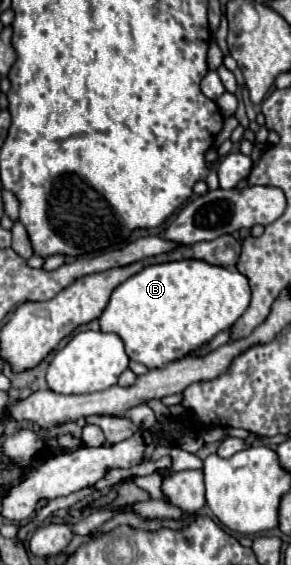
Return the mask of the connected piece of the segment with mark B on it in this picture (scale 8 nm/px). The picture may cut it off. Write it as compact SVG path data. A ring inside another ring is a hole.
M203 260L165 262L165 264L147 266L139 274L119 284L113 290L111 300L105 306L103 314L99 316L99 324L101 324L101 332L115 332L121 336L129 360L141 362L149 370L153 370L153 368L163 368L175 360L189 356L189 352L199 350L215 334L233 326L239 320L239 316L245 312L245 308L249 306L249 300L251 300L249 282L237 270L213 266Z

